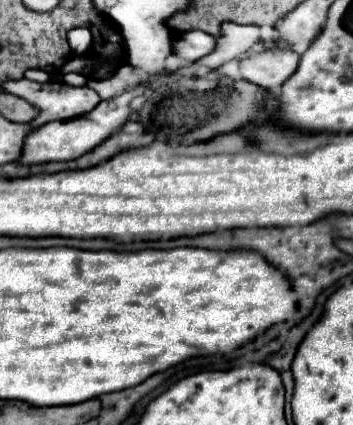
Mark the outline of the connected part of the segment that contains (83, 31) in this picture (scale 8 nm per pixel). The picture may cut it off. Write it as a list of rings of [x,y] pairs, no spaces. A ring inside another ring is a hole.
[[[73,28],[67,34],[67,40],[69,40],[69,46],[71,46],[73,54],[83,56],[91,46],[91,32],[87,28]]]

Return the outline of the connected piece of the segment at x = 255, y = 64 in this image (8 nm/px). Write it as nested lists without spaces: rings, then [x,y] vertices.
[[[273,48],[255,58],[245,58],[239,64],[239,72],[245,80],[261,88],[281,88],[283,82],[297,70],[299,56],[285,52],[285,48]]]

